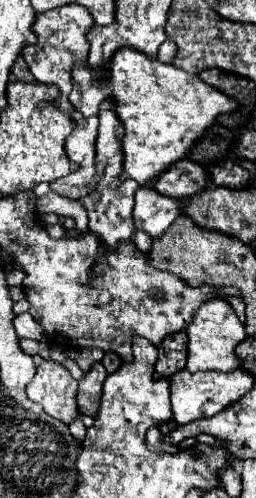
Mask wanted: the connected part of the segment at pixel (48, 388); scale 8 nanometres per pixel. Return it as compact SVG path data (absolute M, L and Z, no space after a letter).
M43 361L33 381L27 385L27 395L39 403L51 417L69 423L79 415L75 399L77 383L59 361Z

